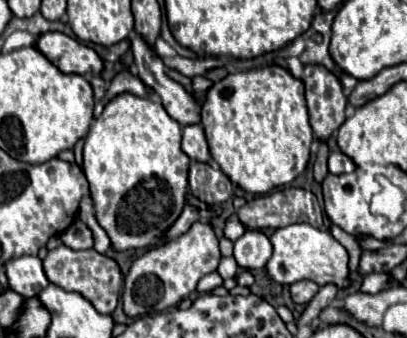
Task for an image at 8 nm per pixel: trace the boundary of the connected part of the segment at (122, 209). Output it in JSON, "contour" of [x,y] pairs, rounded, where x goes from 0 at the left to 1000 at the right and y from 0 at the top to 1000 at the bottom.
{"contour":[[[297,275],[258,311],[204,423],[204,512],[219,536],[233,648],[268,695],[278,743],[376,731],[405,707],[410,678],[435,654],[455,612],[464,476],[469,470],[445,447],[445,370],[415,346],[396,305]]]}

